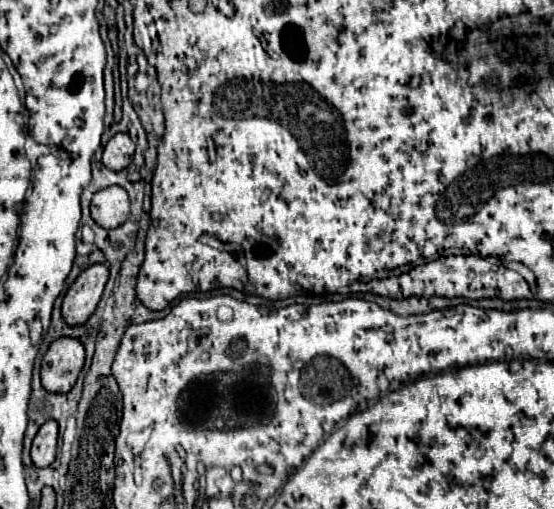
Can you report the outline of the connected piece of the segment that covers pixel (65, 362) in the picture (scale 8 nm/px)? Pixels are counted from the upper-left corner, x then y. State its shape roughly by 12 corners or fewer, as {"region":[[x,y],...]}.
{"region":[[58,338],[42,358],[42,386],[68,392],[84,366],[78,338]]}

